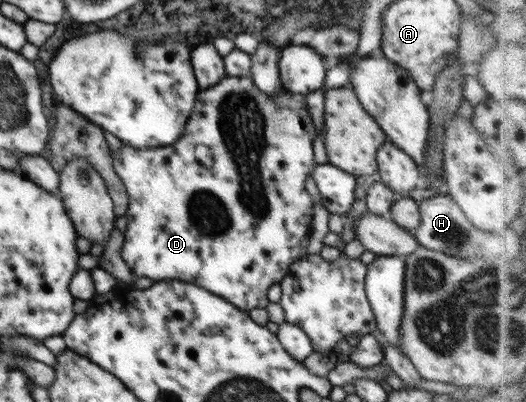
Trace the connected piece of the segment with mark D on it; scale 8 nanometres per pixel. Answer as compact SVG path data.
M251 75L235 77L235 76L226 76L219 80L216 86L212 86L212 88L208 88L208 90L200 89L197 94L197 99L192 111L192 116L188 117L186 123L186 130L184 134L180 138L178 138L178 142L174 142L172 146L167 147L156 147L151 149L139 149L135 146L130 146L129 144L123 143L122 148L118 150L118 152L111 152L113 169L117 172L117 175L121 177L122 182L124 183L125 190L128 195L128 210L126 211L126 220L127 227L123 232L125 239L123 241L121 256L126 261L126 264L129 266L130 270L134 273L138 278L145 277L151 279L154 283L160 281L168 281L168 280L178 280L184 282L190 282L191 284L197 285L200 288L204 288L208 290L208 292L213 293L215 296L220 297L220 299L227 300L236 308L249 312L254 308L264 308L270 304L268 299L268 290L270 290L270 286L272 284L280 284L280 281L284 279L286 273L289 271L289 266L296 260L304 258L304 256L308 255L306 246L308 246L308 239L312 234L312 216L313 216L313 206L312 198L310 194L306 191L306 178L310 176L310 170L315 167L316 163L314 162L314 153L312 152L312 140L316 138L316 128L314 128L314 122L310 120L310 114L308 114L308 110L306 110L306 104L304 104L304 96L302 94L296 94L292 92L285 91L282 89L282 92L278 93L275 97L268 96L264 92L260 92L256 86L254 86L254 82L252 82Z

